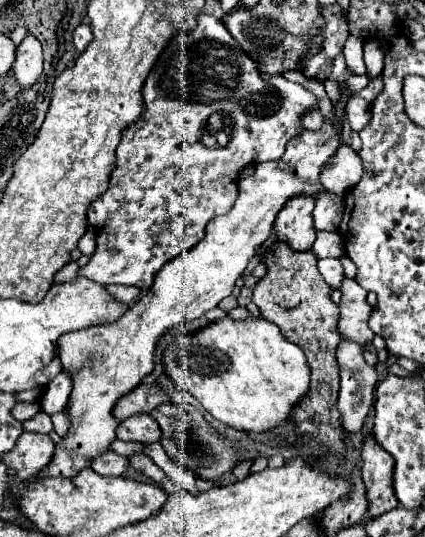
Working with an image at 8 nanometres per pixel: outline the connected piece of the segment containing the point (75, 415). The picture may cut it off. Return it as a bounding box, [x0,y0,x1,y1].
[38,116,340,478]

